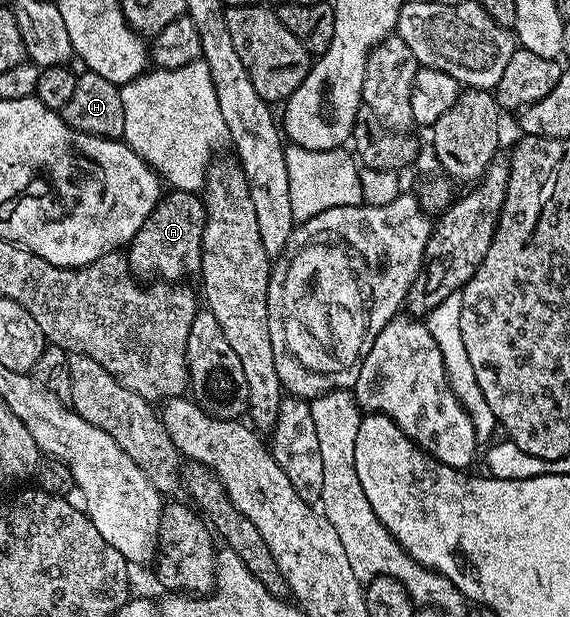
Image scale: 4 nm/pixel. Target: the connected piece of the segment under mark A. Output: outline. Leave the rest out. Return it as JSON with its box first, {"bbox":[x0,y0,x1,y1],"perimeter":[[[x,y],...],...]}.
{"bbox":[128,190,206,281],"perimeter":[[[167,190],[156,209],[144,221],[136,237],[128,244],[130,274],[142,281],[182,281],[185,275],[197,276],[202,269],[202,238],[206,224],[206,204],[193,191]]]}

